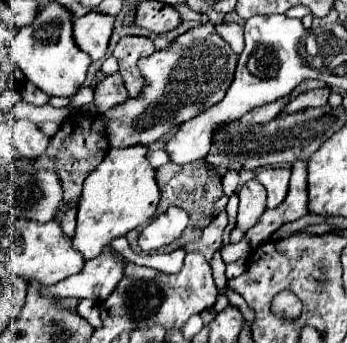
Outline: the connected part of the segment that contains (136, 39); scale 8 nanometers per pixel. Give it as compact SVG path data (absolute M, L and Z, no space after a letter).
M125 36L119 40L113 56L119 60L119 72L125 78L125 88L129 96L137 98L143 90L145 78L141 78L137 70L137 60L147 58L155 52L155 44L151 38L145 36Z

